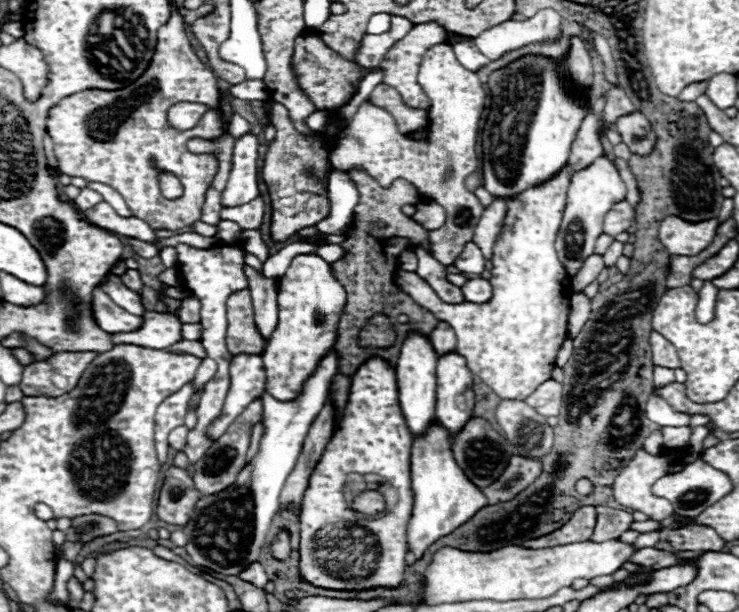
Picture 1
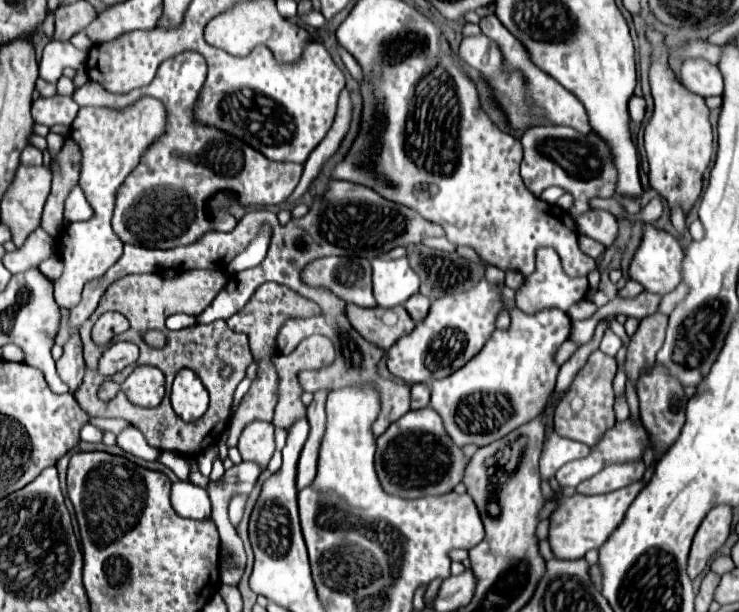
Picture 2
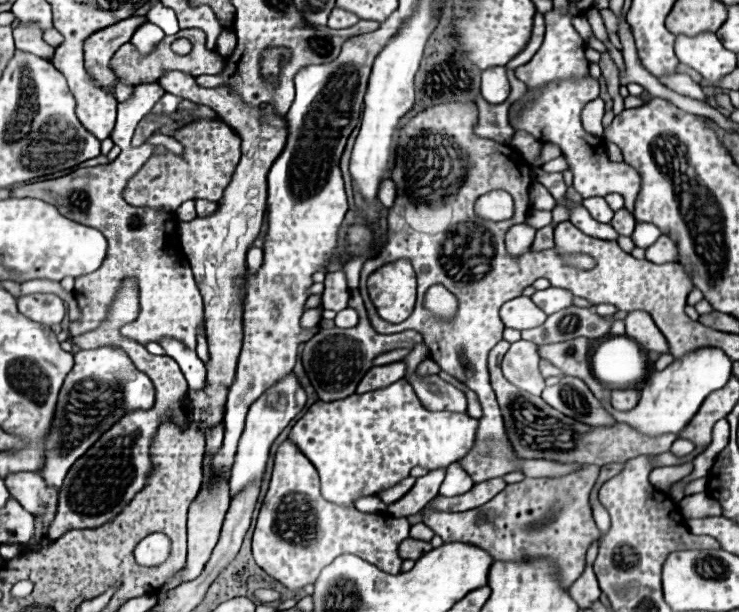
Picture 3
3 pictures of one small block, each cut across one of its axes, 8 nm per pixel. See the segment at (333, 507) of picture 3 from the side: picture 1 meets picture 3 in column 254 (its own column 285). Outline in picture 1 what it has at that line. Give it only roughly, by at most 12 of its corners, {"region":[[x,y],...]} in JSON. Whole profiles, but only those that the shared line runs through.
{"region":[[280,530],[272,538],[272,554],[286,560],[292,552],[290,532]]}

